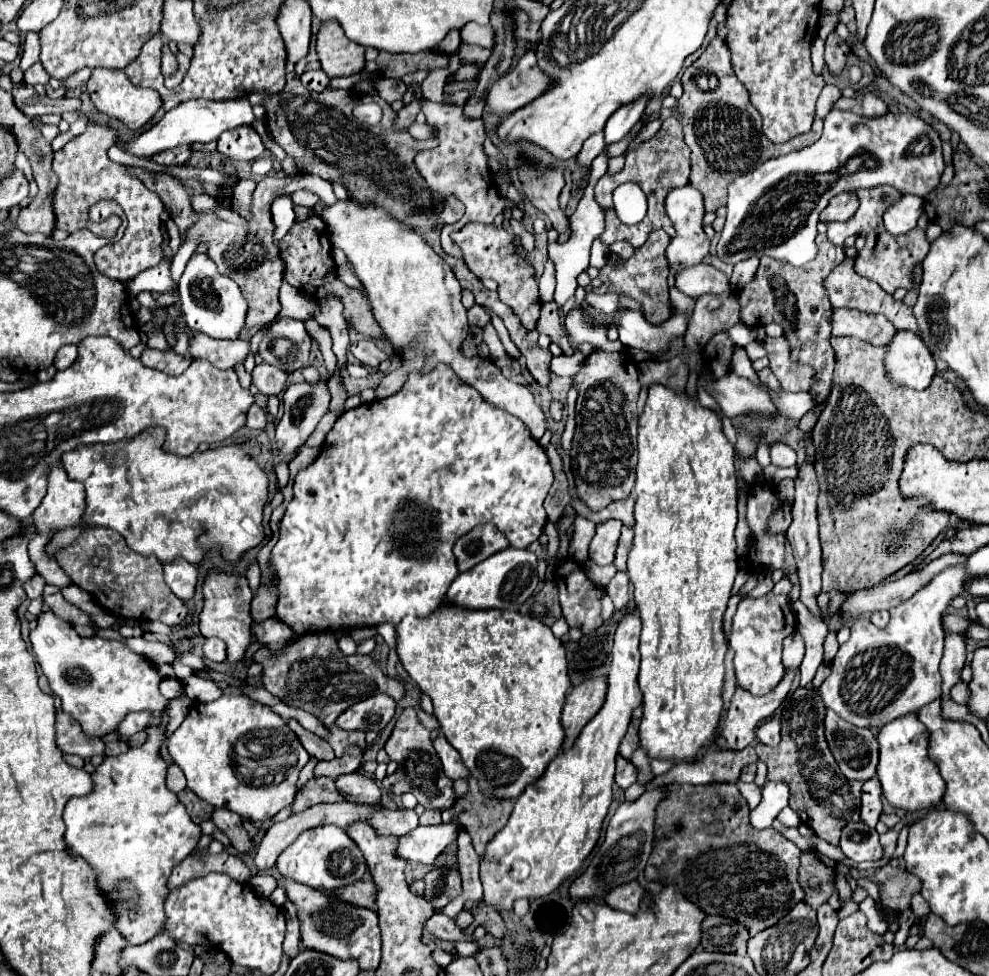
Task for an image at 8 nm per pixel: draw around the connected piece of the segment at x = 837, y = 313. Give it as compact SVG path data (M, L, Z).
M833 309L831 317L833 335L849 335L871 345L885 345L895 335L893 323L883 315L869 315L857 309Z

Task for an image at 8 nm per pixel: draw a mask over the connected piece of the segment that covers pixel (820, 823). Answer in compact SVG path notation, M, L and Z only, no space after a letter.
M797 687L781 705L781 743L777 747L755 743L755 751L757 757L767 765L767 779L783 779L789 785L789 807L797 811L801 823L811 827L817 837L837 845L841 827L851 821L859 821L859 797L863 783L849 781L839 771L825 739L825 713L827 707L821 701L819 689Z

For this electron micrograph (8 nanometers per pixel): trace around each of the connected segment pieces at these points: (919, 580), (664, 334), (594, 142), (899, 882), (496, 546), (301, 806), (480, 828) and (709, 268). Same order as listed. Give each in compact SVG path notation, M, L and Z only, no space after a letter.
M947 553L947 555L939 557L939 559L933 559L933 561L931 561L929 565L925 565L921 571L913 571L913 573L909 573L909 575L905 575L905 577L897 579L897 581L885 581L885 583L881 583L881 585L877 585L877 587L871 587L871 589L863 589L863 591L851 593L851 597L841 605L841 613L843 613L843 615L847 615L847 617L857 617L857 615L865 613L865 611L883 611L883 609L891 609L891 607L899 605L901 601L905 601L905 599L913 597L913 593L915 593L915 591L919 591L923 585L927 585L927 583L929 583L929 579L931 579L935 573L939 573L939 571L941 571L941 569L945 569L947 565L959 563L961 559L965 559L965 557Z
M627 311L619 321L619 341L625 347L641 349L651 357L659 357L669 351L675 337L683 335L687 329L685 315L671 315L665 325L649 325L645 317L637 311Z
M595 133L591 135L583 147L581 147L581 153L577 155L577 163L579 167L589 167L591 161L605 149L605 141L603 141L603 133Z
M883 865L881 871L869 879L879 881L883 885L881 903L891 913L899 913L899 911L907 909L911 895L921 889L921 881L917 877L913 877L911 873L907 873L903 869L891 867L891 865Z
M485 523L485 525L477 525L469 533L461 535L453 547L453 553L457 557L459 571L467 571L507 547L509 547L507 537L501 535L497 527Z
M311 777L297 793L291 811L299 813L305 811L307 807L321 803L321 801L345 801L345 797L335 789L333 779L329 777Z
M469 777L469 791L463 797L457 797L453 803L453 815L471 835L473 847L479 855L483 855L481 851L485 851L489 839L493 839L493 835L503 829L511 809L511 801L499 801L481 795L473 777Z
M693 265L689 269L683 269L677 277L675 277L675 285L679 291L683 291L685 295L697 299L705 293L725 293L725 289L729 289L729 279L725 277L723 271L715 269L713 265Z

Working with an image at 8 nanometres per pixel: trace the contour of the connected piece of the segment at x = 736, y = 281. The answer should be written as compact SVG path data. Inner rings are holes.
M751 257L747 261L737 263L733 269L733 275L731 275L731 285L737 289L737 287L745 285L747 281L751 281L755 271L757 271L757 265L759 265L758 257Z

